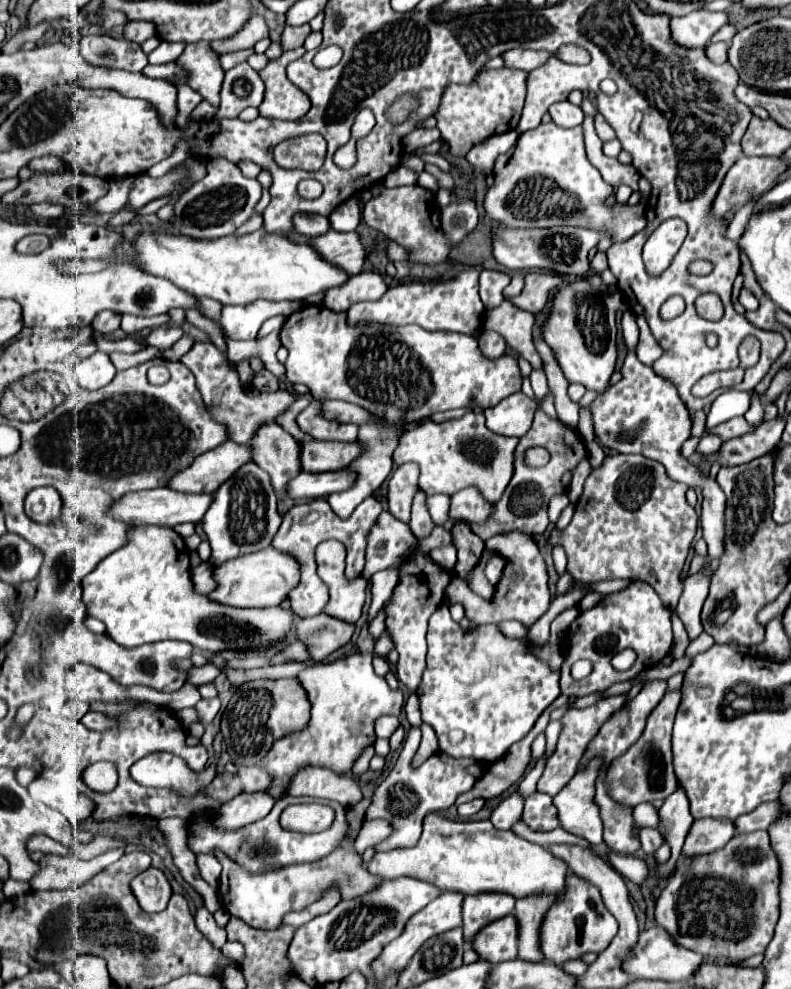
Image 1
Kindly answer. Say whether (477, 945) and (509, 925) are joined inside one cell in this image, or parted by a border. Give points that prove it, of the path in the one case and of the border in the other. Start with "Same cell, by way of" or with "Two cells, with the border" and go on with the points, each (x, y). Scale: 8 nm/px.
Same cell, by way of (485, 950)

